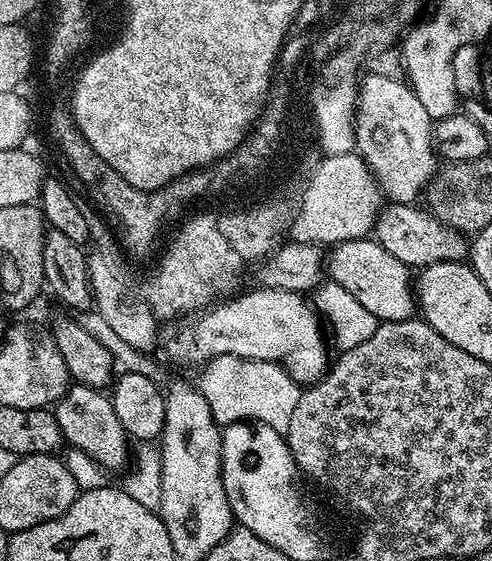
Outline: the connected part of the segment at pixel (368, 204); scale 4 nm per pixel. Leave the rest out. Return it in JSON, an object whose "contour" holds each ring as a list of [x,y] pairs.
{"contour":[[[356,151],[338,156],[325,156],[322,161],[322,164],[314,170],[313,177],[309,181],[307,179],[304,181],[296,212],[287,229],[288,235],[293,235],[290,237],[298,244],[322,246],[336,246],[348,240],[366,239],[374,231],[377,218],[383,211],[383,193],[380,184],[373,176],[373,171]]]}

